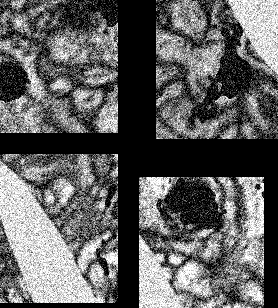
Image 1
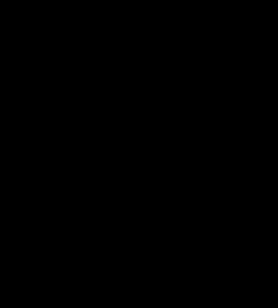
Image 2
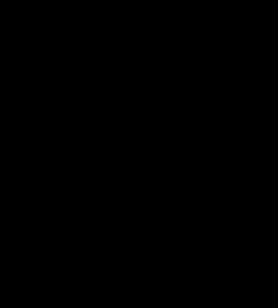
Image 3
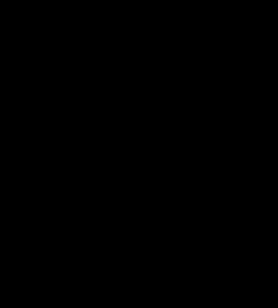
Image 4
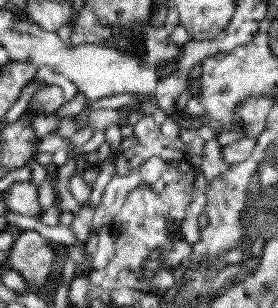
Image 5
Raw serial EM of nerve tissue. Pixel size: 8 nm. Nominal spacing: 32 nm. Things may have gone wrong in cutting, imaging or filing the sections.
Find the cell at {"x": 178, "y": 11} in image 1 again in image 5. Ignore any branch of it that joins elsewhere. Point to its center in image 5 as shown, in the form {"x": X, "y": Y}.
{"x": 32, "y": 256}

